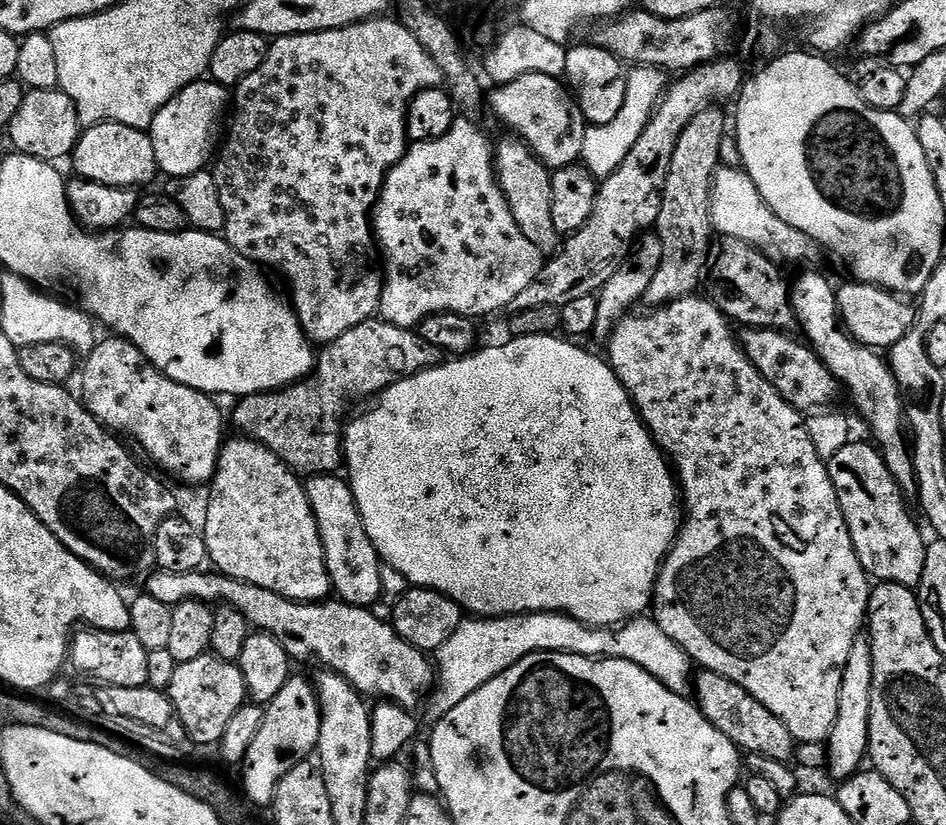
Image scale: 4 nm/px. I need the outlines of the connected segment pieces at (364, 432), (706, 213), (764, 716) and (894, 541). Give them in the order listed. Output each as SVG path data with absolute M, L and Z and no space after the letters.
M556 334L551 336L517 336L509 339L509 344L500 344L497 348L482 349L483 347L481 347L471 354L449 359L449 364L441 362L434 368L426 368L414 376L407 376L404 380L391 384L386 391L375 397L374 403L371 405L373 408L365 416L360 416L357 420L349 419L347 421L342 432L342 460L346 468L348 464L346 479L352 486L352 493L356 499L356 505L360 511L360 517L370 542L374 542L381 561L385 565L393 567L394 570L400 571L408 579L409 585L417 588L432 588L436 592L446 594L454 602L458 602L465 613L476 618L520 616L523 612L562 612L566 616L578 618L583 624L588 624L591 628L615 628L628 623L629 620L636 619L638 616L643 616L649 611L652 603L652 592L656 588L656 579L660 573L660 566L664 562L664 557L668 555L668 551L671 550L672 543L676 541L677 534L680 533L682 496L678 491L678 480L670 467L668 457L661 452L655 440L652 439L652 435L649 434L648 428L644 424L644 419L636 411L636 407L632 405L630 394L618 382L611 364L608 363L607 359L600 357L599 360L594 353L579 348L576 345L579 343L568 338L559 340L560 338Z
M720 106L701 108L682 130L670 158L666 186L662 194L662 210L658 214L654 234L662 244L662 262L643 303L659 306L693 295L705 283L708 270L708 249L714 239L712 226L712 179L721 167L719 150L729 131L730 120L724 117Z
M700 670L694 676L695 703L701 714L714 725L730 742L740 749L741 753L766 754L766 758L778 758L778 762L789 763L797 755L798 744L792 739L790 730L782 718L774 718L754 694L746 694L742 686L730 682L722 674Z
M856 443L842 446L842 450L826 463L858 562L862 562L864 571L873 581L915 589L926 562L926 539L920 533L908 509L909 501L900 491L894 474L890 474L879 447Z

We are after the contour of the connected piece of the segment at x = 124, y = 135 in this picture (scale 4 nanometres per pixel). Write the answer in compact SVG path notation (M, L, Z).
M105 122L85 127L72 151L70 163L76 167L75 175L79 179L98 182L102 186L140 190L143 184L150 183L158 176L151 135L143 128L131 128L125 124Z

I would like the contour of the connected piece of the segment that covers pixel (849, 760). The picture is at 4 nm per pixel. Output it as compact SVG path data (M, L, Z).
M861 634L850 649L850 658L842 670L842 690L838 694L838 718L834 730L826 741L826 769L836 782L843 782L861 771L868 755L868 719L870 718L870 694L874 682L872 647L867 635Z

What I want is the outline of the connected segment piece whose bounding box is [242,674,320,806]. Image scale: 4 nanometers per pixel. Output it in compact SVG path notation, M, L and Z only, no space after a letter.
M300 674L293 675L278 692L277 697L265 707L263 724L259 727L250 750L246 750L242 771L245 792L243 795L247 803L252 806L271 805L282 778L286 778L293 766L315 753L319 733L320 703L316 697L316 685L309 677L307 680Z

